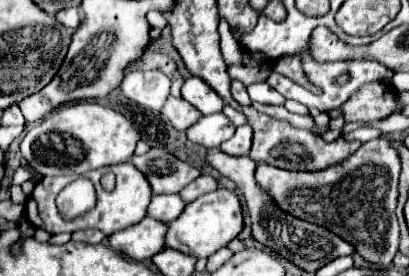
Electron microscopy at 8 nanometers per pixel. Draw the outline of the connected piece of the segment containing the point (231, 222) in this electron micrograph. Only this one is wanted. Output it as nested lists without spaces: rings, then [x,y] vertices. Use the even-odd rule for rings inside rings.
[[[218,188],[190,202],[180,214],[180,218],[170,222],[168,234],[166,234],[166,246],[196,258],[208,258],[216,250],[224,248],[230,240],[234,240],[242,232],[242,228],[244,228],[244,220],[242,220],[242,208],[240,208],[238,196],[230,190]]]

